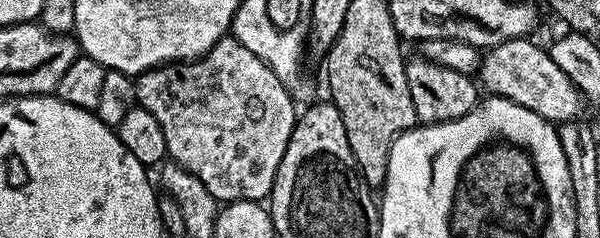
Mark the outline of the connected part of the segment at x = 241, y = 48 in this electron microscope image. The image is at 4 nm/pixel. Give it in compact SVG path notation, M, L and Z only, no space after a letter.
M228 36L222 38L217 44L213 44L211 51L203 55L202 58L196 58L190 62L164 64L156 66L153 70L146 70L135 78L135 91L137 92L138 105L149 111L157 119L157 124L161 124L161 132L165 132L167 158L185 169L186 172L197 176L197 179L205 184L219 204L229 202L262 203L264 200L270 199L271 189L277 176L277 168L281 164L281 156L285 156L285 148L289 148L289 136L293 136L297 109L295 110L295 102L291 99L292 91L283 85L283 82L277 78L266 63L249 52L244 44L239 43L232 36Z

